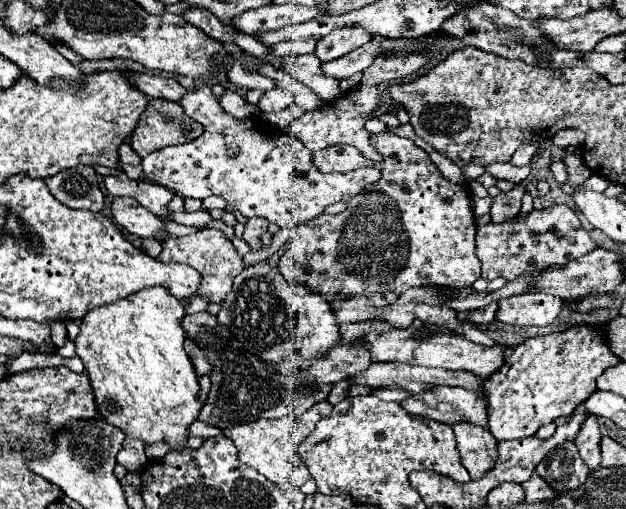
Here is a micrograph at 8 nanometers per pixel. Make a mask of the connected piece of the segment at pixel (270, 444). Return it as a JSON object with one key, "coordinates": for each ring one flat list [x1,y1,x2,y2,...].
{"coordinates":[[319,402,319,404,311,406,301,416,287,414,287,416,281,416,281,418,259,418,255,422,225,428,223,434,235,442,235,446,239,450,239,460,245,466,257,470,259,474,263,474,271,482,279,484,281,488,293,490,293,488,299,488,309,478,309,470,307,470,303,458,299,456,299,442,315,428,315,424,321,418,327,418,331,408,333,406,327,404,327,402]]}

